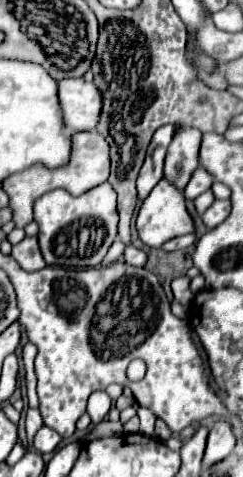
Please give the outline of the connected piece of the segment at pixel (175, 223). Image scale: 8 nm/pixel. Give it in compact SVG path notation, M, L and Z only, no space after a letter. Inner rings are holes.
M161 179L159 185L149 193L149 197L143 201L143 205L139 209L139 215L137 215L137 231L139 231L141 241L145 245L149 245L149 247L161 247L165 241L173 239L173 237L195 233L197 231L197 225L195 225L193 217L187 211L183 189L177 189L171 181Z

